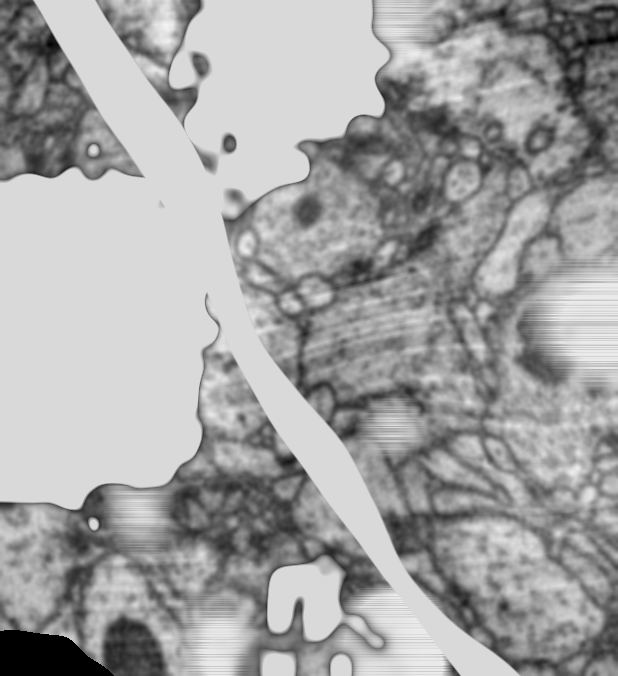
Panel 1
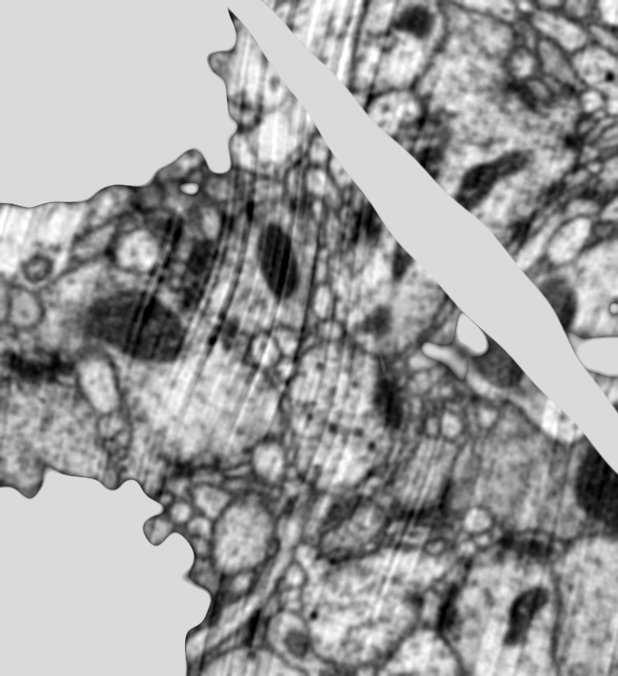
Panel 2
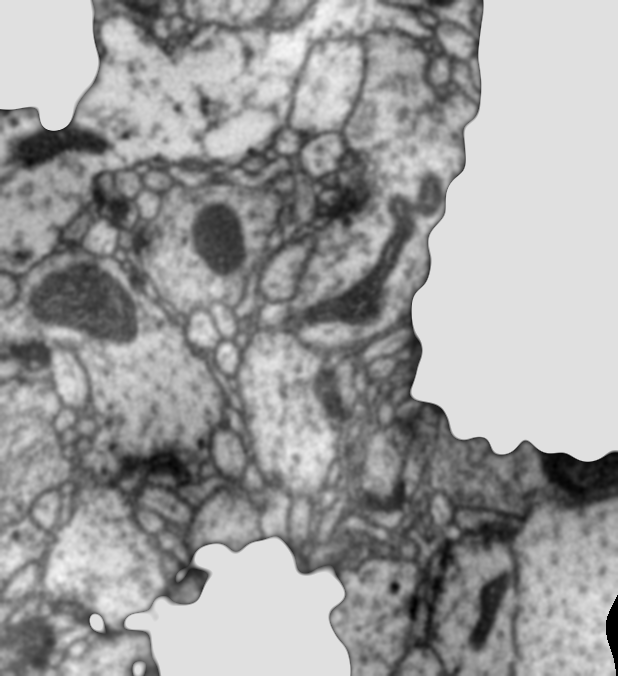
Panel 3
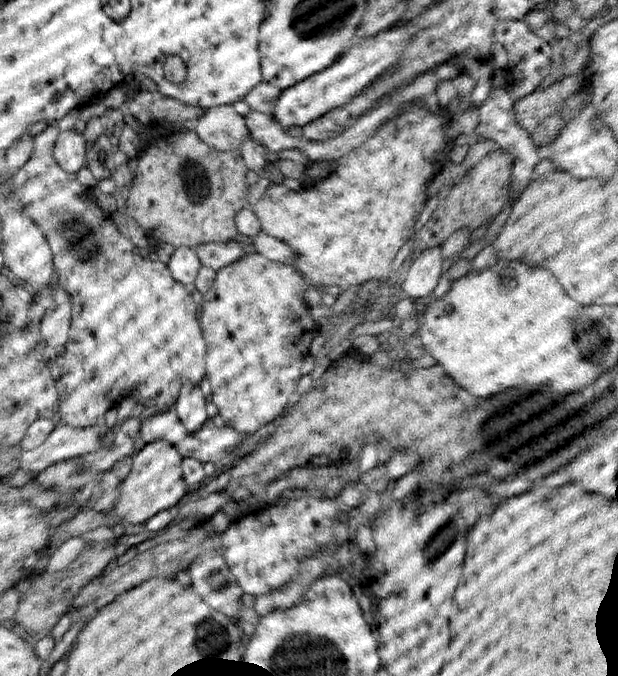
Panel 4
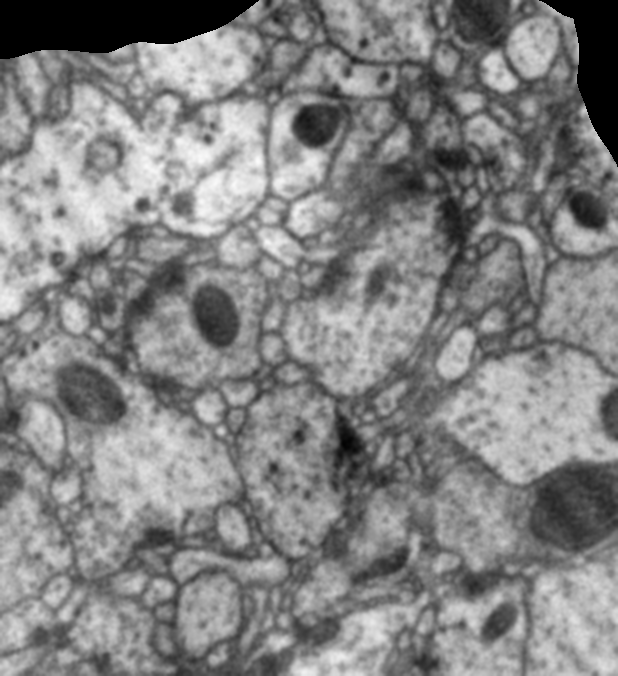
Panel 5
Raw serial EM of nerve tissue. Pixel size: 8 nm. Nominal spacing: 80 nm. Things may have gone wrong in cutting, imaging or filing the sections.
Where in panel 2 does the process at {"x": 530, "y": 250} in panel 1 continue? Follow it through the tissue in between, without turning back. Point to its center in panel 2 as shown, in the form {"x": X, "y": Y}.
{"x": 26, "y": 308}

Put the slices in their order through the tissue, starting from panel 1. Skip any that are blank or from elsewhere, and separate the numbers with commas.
1, 4, 5, 2, 3

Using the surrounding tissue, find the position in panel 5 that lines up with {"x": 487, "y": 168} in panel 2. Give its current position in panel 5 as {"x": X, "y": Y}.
{"x": 384, "y": 264}

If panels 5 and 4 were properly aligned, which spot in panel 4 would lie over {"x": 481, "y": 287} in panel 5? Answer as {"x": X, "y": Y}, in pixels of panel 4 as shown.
{"x": 463, "y": 198}

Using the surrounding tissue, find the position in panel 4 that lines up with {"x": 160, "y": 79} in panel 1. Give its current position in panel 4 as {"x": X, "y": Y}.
{"x": 405, "y": 109}

